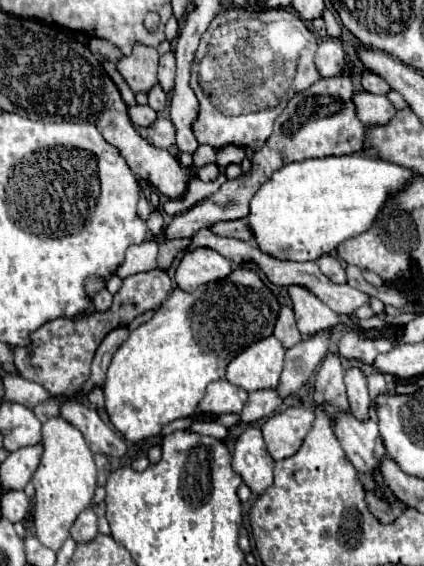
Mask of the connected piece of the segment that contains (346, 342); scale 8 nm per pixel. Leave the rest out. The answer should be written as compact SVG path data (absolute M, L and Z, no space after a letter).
M349 331L339 341L339 353L347 359L357 359L361 363L373 363L379 353L393 349L394 344L386 338L361 339L359 333Z

